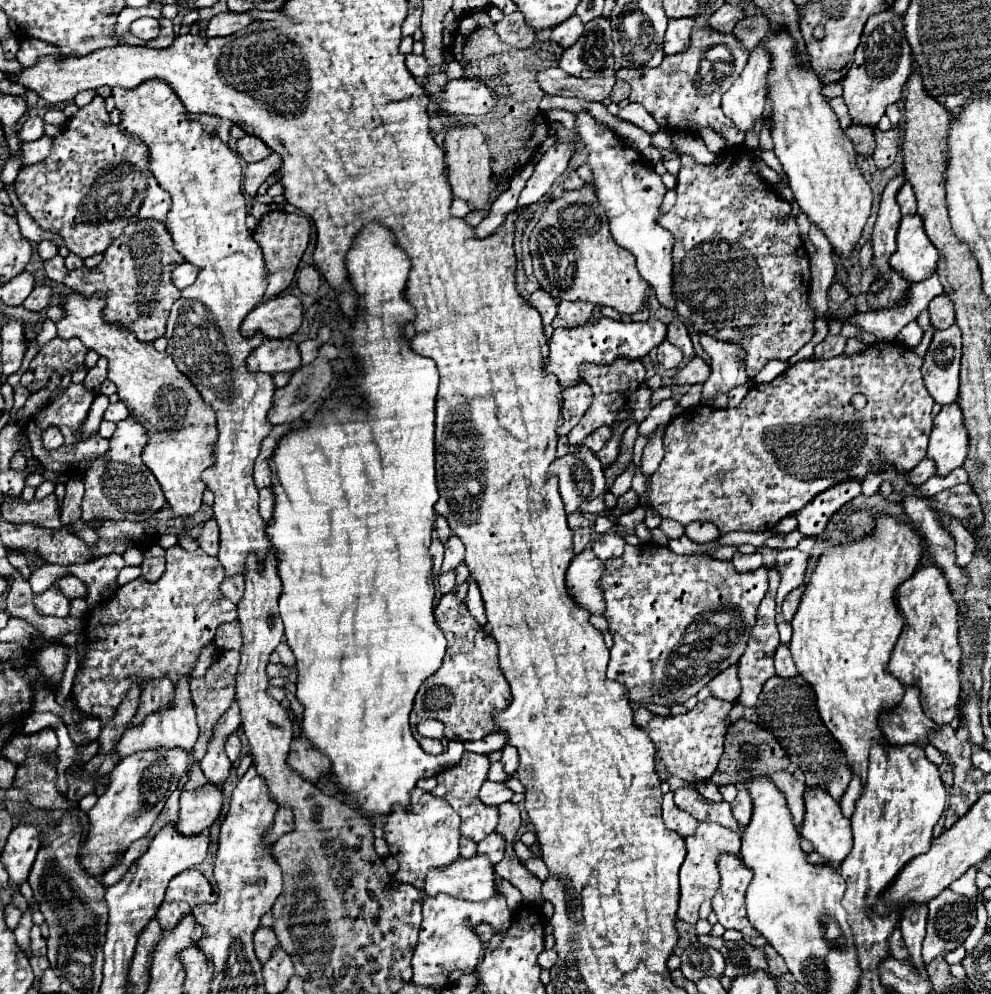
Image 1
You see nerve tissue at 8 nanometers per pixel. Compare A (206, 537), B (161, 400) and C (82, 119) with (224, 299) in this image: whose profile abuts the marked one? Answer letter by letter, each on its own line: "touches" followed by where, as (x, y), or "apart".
A: touches (219, 534)
B: touches (206, 406)
C: touches (149, 167)

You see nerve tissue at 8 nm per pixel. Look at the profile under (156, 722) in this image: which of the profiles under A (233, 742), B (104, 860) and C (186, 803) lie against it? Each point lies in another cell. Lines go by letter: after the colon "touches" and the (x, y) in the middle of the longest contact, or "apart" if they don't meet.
A: apart
B: touches (154, 748)
C: apart

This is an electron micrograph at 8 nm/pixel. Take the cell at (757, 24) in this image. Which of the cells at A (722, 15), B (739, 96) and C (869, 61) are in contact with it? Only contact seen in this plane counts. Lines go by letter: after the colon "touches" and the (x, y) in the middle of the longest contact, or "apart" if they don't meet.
A: touches (736, 23)
B: touches (755, 47)
C: apart

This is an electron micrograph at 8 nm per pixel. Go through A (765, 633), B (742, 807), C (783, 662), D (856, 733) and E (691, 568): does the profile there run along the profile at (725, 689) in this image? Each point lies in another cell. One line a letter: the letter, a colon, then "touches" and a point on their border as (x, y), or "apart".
A: touches (739, 682)
B: apart
C: apart
D: apart
E: touches (719, 673)

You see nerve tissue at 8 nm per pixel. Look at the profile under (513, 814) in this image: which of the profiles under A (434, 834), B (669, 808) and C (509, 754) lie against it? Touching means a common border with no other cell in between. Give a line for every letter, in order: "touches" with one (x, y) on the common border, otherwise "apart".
A: apart
B: apart
C: apart

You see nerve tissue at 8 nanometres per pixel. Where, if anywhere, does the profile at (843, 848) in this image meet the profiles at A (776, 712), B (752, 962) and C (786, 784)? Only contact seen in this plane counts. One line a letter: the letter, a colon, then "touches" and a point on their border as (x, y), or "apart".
A: touches (824, 791)
B: apart
C: touches (804, 807)

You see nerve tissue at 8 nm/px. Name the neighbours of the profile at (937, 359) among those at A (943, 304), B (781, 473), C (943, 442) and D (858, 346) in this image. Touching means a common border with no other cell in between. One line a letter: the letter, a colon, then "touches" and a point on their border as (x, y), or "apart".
A: touches (944, 328)
B: touches (923, 381)
C: touches (950, 403)
D: apart

